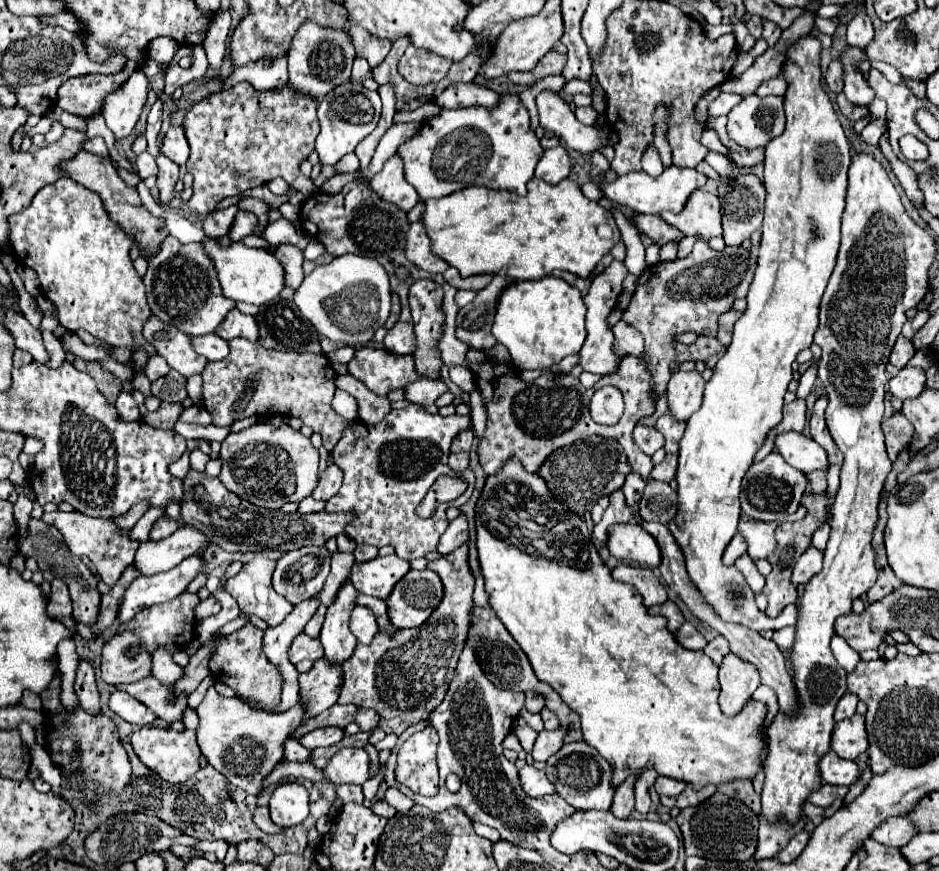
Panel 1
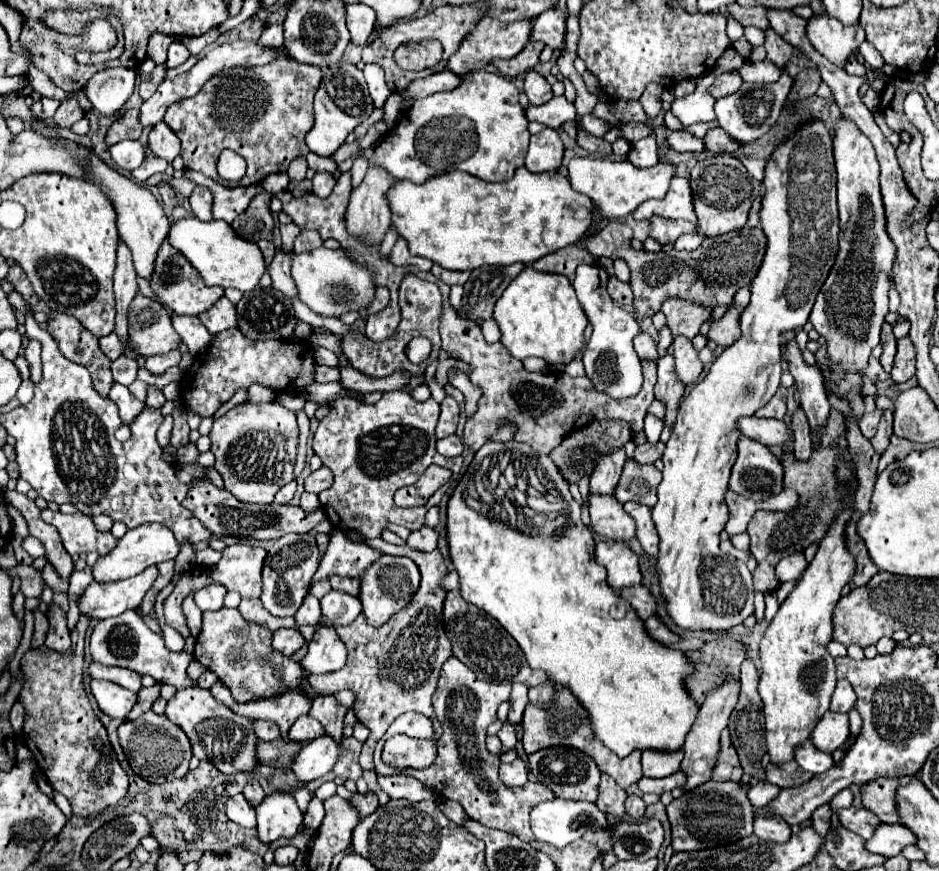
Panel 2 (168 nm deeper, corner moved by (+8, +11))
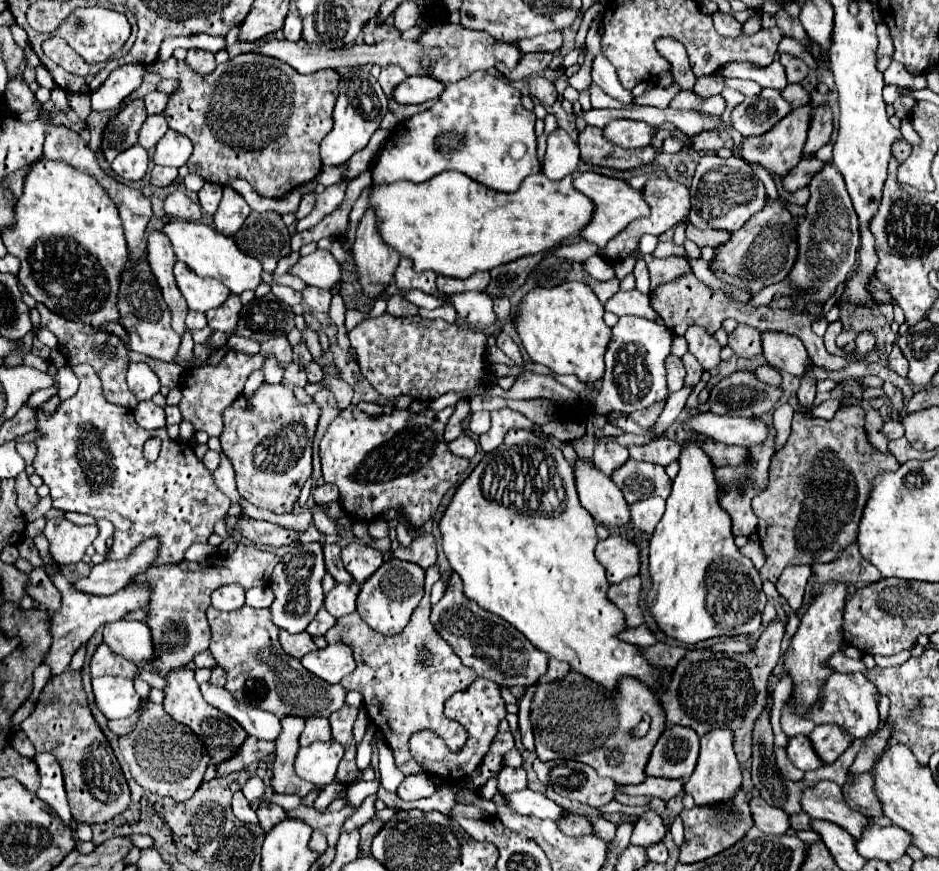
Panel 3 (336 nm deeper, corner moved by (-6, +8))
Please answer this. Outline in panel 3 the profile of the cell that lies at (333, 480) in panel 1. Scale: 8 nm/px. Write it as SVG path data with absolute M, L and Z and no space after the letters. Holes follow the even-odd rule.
M323 484L313 488L313 498L317 504L327 504L339 500L339 488L335 484Z

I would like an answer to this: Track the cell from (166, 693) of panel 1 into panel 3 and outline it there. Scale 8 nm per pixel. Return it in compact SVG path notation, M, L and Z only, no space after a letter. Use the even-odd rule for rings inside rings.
M101 644L91 658L91 676L123 676L137 680L139 668L135 668L135 664L127 664L127 660L119 660L119 656Z

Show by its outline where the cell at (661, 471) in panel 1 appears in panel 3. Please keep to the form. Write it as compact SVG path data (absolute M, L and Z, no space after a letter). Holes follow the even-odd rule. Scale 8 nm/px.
M659 438L645 446L629 446L631 458L643 460L643 462L655 462L661 466L675 462L679 458L679 452L681 452L681 446L671 438Z

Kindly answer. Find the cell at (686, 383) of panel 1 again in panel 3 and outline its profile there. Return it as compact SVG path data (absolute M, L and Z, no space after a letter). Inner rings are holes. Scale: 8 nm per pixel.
M691 326L685 332L685 338L689 342L689 352L699 360L699 364L705 370L715 370L717 364L721 362L719 358L721 346L715 342L715 338L707 334L705 328L699 328L699 326Z

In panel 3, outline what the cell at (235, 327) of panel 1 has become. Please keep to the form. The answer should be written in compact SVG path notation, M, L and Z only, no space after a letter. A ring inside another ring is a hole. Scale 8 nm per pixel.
M231 294L225 304L207 312L209 328L233 334L237 328L237 322L239 322L239 310L241 310L241 300L237 294Z

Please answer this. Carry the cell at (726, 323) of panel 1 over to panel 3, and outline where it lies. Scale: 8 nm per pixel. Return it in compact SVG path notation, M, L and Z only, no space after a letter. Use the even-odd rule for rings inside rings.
M739 324L731 334L729 334L729 346L737 356L743 358L753 358L761 354L761 332L751 326Z

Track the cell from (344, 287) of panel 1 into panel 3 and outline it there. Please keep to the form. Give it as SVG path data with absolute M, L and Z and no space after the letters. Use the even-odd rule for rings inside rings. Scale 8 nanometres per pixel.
M315 250L313 254L299 258L299 262L291 268L291 274L299 276L305 284L327 292L341 288L341 266L327 250Z

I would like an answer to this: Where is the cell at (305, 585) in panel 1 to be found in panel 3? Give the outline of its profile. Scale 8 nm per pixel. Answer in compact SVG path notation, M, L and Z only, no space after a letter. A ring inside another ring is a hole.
M311 542L311 544L295 544L275 566L273 578L271 578L271 590L275 594L275 600L271 604L271 614L273 622L289 630L291 634L303 632L307 624L313 620L317 610L323 606L323 590L321 590L321 580L327 574L325 562L323 562L323 546L321 542Z

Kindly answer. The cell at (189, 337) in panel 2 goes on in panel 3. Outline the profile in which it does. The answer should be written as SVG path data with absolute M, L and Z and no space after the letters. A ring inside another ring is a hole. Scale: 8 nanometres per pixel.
M189 312L185 324L189 330L201 330L207 326L207 316L203 312Z

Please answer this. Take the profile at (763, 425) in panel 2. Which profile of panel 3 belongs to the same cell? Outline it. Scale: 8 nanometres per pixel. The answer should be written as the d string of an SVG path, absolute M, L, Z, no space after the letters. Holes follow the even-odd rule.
M697 414L685 424L691 432L705 434L723 444L757 446L769 436L769 426L761 418L733 418L717 414Z

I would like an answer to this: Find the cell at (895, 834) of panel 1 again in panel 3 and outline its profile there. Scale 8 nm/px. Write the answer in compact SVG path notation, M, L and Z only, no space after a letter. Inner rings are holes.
M821 780L815 786L807 788L803 792L801 804L803 804L803 810L811 818L833 822L833 824L845 828L855 838L861 838L863 830L869 824L867 816L863 816L861 812L847 806L841 788L829 780Z

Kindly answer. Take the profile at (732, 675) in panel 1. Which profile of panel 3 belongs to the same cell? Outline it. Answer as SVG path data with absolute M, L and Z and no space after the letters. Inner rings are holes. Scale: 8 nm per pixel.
M717 728L707 732L701 738L701 754L699 762L695 766L695 772L687 780L685 792L693 796L695 804L715 804L729 800L729 796L735 796L735 792L741 786L741 766L733 752L733 732L729 728Z

